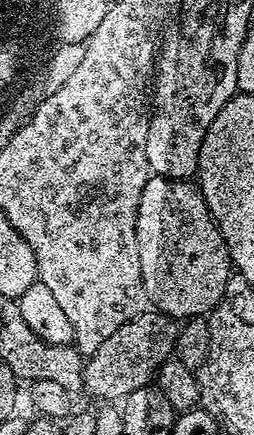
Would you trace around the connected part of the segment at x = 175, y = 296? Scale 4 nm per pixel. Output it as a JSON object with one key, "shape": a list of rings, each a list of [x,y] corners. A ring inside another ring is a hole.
{"shape":[[[152,176],[144,185],[140,207],[136,213],[136,239],[138,256],[142,264],[142,280],[146,284],[148,301],[153,307],[173,314],[179,320],[204,316],[224,296],[224,285],[230,273],[228,250],[214,216],[204,203],[195,185],[188,180],[173,180],[168,176]]]}

